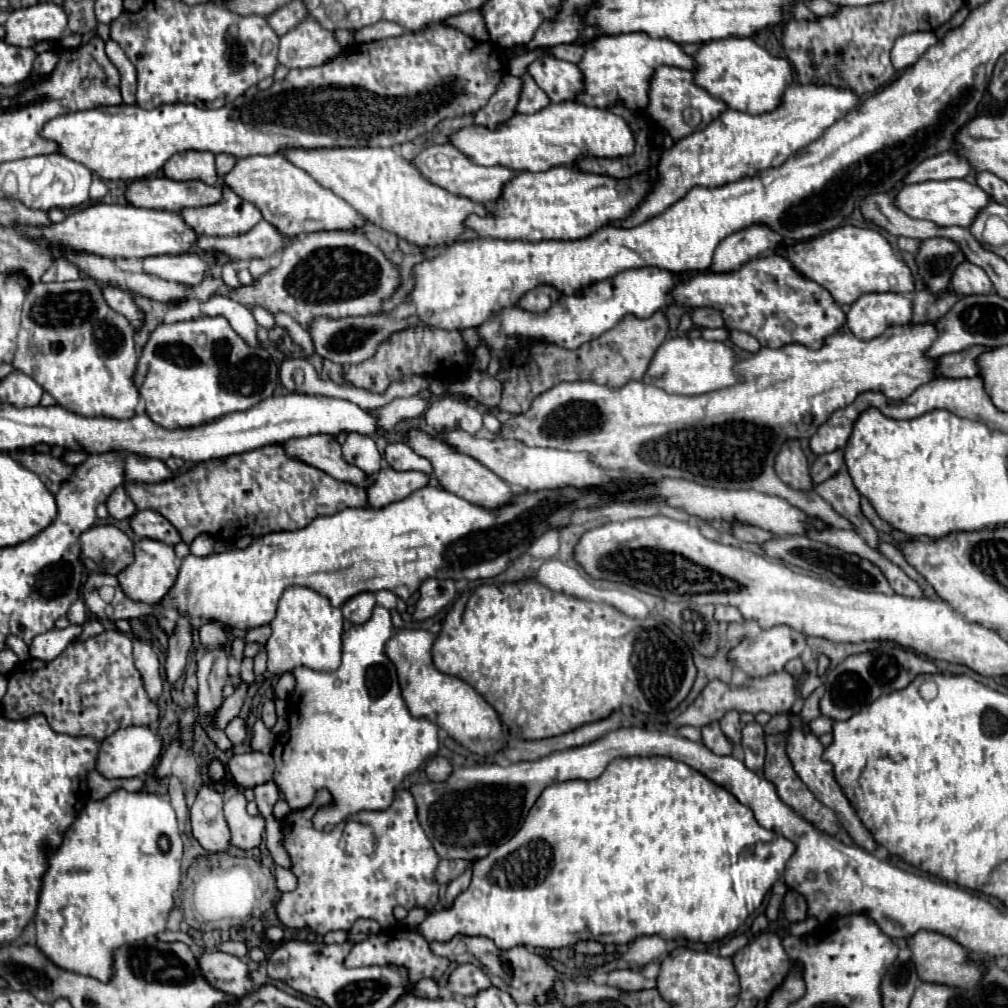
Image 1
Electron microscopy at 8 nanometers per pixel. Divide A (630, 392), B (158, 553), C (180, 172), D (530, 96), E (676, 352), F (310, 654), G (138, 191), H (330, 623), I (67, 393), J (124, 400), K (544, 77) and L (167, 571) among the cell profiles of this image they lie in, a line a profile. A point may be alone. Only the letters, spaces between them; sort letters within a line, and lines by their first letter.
A
B L
C
D
E
F H
G
I J
K

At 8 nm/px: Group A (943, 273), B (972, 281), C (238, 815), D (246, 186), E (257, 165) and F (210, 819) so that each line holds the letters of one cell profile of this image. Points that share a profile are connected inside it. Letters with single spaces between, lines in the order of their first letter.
A
B
C
D E
F

